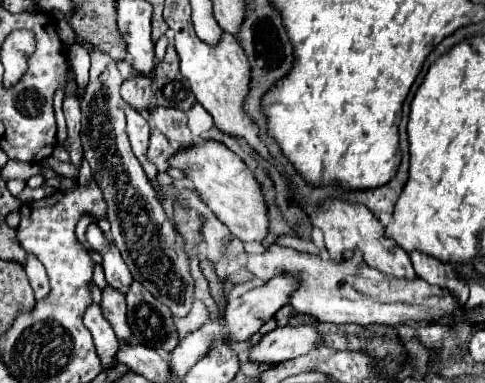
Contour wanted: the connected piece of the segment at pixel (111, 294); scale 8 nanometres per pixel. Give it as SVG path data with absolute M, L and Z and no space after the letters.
M106 287L102 293L102 313L112 325L118 341L130 341L130 327L126 323L126 301L120 291L112 291L112 287Z

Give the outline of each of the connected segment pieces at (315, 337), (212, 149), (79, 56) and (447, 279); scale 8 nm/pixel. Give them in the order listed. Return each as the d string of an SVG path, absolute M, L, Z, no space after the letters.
M304 323L298 327L278 327L260 339L258 345L252 347L250 361L266 363L266 361L288 361L300 355L314 351L322 343L320 329L312 323Z
M204 141L196 147L190 147L188 151L180 151L178 155L174 155L170 167L180 167L194 181L196 193L230 229L232 235L236 235L240 241L264 241L264 237L268 235L270 219L262 187L256 181L254 173L244 165L244 161L226 145L218 141Z
M72 44L68 54L72 70L76 76L77 94L80 94L89 82L89 70L91 66L89 52L78 44Z
M412 251L408 255L410 255L412 267L420 279L428 281L430 285L452 287L452 291L456 291L456 295L460 295L460 299L468 301L468 285L464 285L464 281L458 281L458 273L454 271L452 265L440 263L438 259L434 259L426 253L420 253L420 251Z

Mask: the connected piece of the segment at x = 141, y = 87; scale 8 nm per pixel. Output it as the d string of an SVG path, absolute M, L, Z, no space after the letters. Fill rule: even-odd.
M136 75L134 79L124 81L120 93L122 99L142 115L146 115L152 107L152 79Z

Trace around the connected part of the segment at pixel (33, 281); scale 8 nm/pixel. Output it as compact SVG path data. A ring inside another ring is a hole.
M28 255L24 269L26 269L28 281L36 293L36 299L44 299L50 293L50 283L48 283L48 275L44 271L44 265L38 259L32 259L32 255Z

